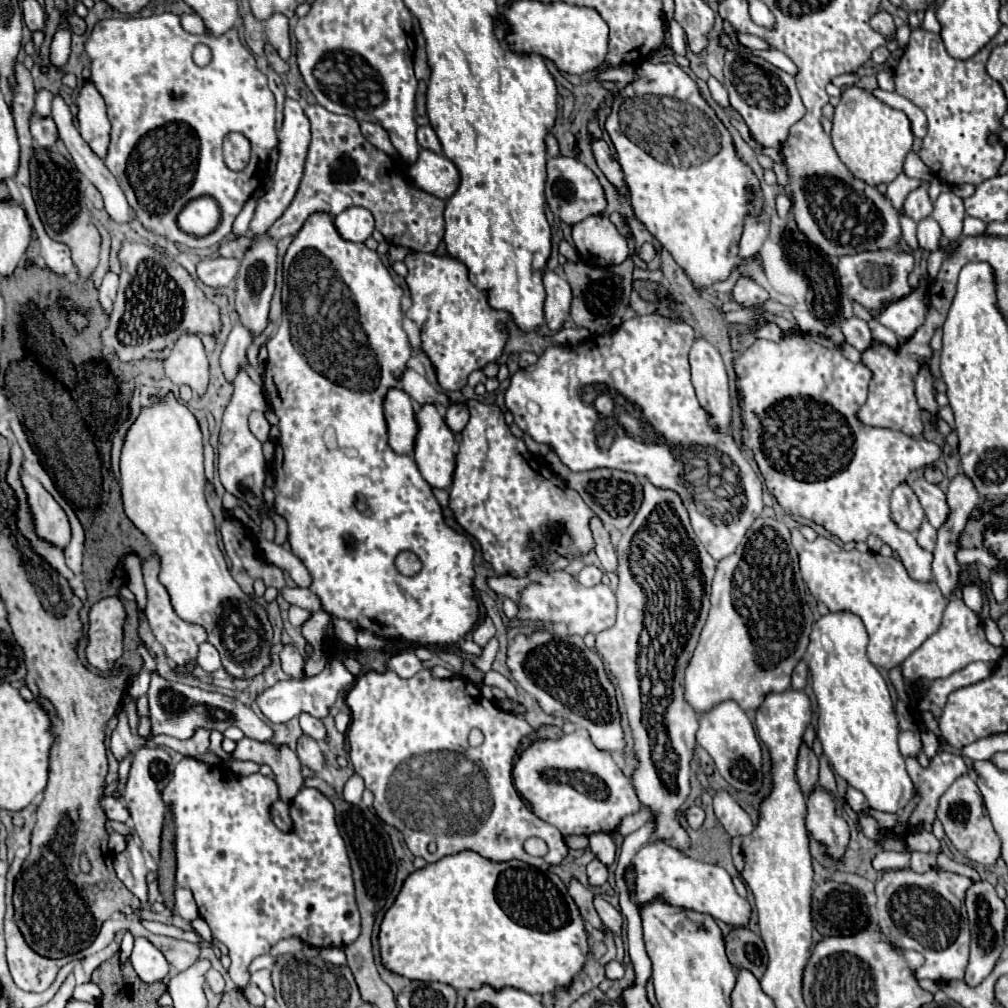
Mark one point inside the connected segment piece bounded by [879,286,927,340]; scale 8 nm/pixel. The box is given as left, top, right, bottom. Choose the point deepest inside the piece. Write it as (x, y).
(906, 315)

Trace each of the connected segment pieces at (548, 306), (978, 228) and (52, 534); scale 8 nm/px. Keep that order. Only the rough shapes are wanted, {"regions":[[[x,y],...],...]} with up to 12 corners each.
{"regions":[[[547,270],[543,284],[545,322],[557,332],[571,308],[565,278]],[[967,216],[963,223],[965,236],[985,232],[985,222]],[[21,474],[37,534],[61,548],[71,526],[55,498]]]}

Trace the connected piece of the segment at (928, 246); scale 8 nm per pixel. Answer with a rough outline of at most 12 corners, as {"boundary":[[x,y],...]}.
{"boundary":[[933,218],[917,224],[921,248],[937,248],[941,228]]}

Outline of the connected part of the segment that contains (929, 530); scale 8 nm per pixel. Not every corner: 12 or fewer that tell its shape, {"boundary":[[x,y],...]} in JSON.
{"boundary":[[923,520],[915,538],[923,550],[933,552],[937,530]]}

